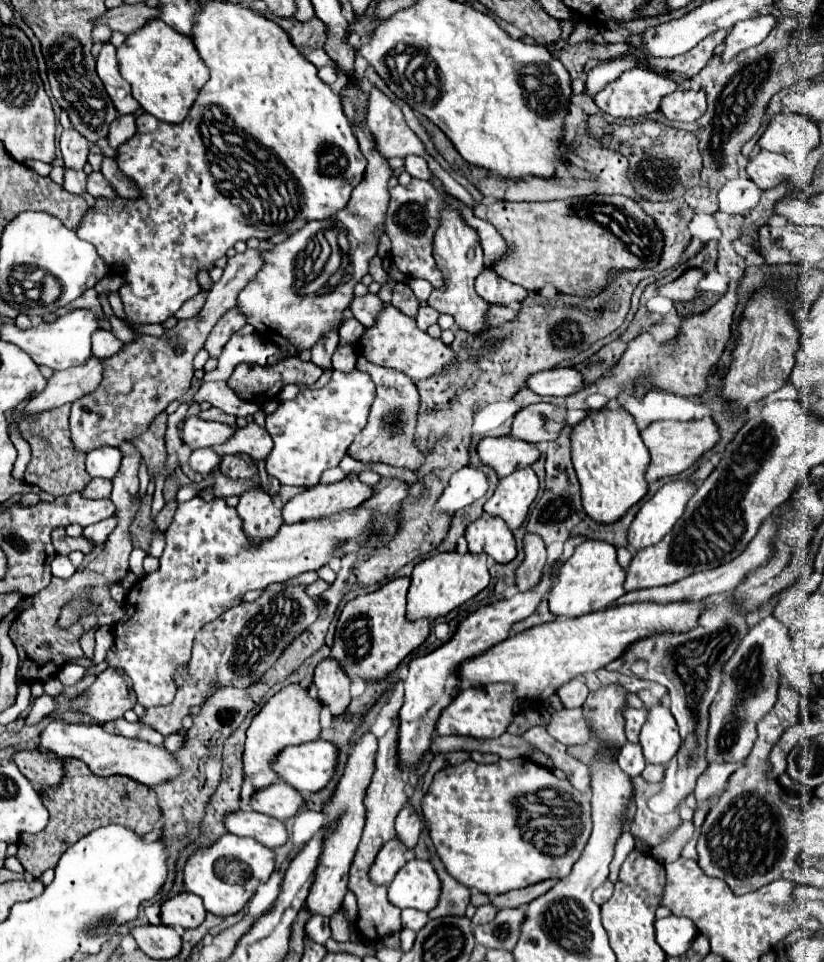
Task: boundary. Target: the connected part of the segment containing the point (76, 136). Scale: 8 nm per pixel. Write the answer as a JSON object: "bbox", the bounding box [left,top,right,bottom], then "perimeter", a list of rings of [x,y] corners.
{"bbox":[59,130,89,168],"perimeter":[[[63,130],[59,138],[59,148],[63,152],[63,160],[67,168],[83,168],[89,156],[89,142],[75,130]]]}

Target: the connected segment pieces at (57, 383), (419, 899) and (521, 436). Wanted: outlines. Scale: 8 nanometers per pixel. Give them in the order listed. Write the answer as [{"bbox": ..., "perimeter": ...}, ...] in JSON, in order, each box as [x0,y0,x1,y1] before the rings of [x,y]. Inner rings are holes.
[{"bbox":[25,356,103,422],"perimeter":[[[91,356],[84,365],[71,367],[61,372],[55,372],[41,394],[31,398],[25,406],[25,416],[29,422],[35,420],[37,414],[59,408],[67,402],[75,402],[83,394],[93,392],[103,378],[103,360]]]},{"bbox":[389,860,441,912],"perimeter":[[[409,860],[389,886],[389,900],[397,908],[415,908],[429,912],[437,906],[441,882],[429,860]]]},{"bbox":[511,404,565,442],"perimeter":[[[529,404],[513,416],[511,436],[523,442],[555,440],[565,426],[565,408],[553,404]]]}]

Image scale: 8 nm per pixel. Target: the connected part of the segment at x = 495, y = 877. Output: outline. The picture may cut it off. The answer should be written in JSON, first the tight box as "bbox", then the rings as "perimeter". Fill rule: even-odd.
{"bbox":[421,758,591,894],"perimeter":[[[501,758],[495,764],[465,760],[447,766],[433,776],[429,790],[421,800],[421,808],[437,856],[443,860],[447,872],[463,886],[483,894],[503,894],[547,878],[565,878],[591,836],[589,800],[575,790],[569,780],[555,778],[549,768],[539,766],[529,758]]]}

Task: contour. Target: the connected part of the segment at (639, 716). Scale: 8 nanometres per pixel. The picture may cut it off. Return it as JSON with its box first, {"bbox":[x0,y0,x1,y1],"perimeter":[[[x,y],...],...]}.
{"bbox":[629,708,647,742],"perimeter":[[[631,708],[631,716],[629,716],[629,740],[631,742],[637,742],[639,740],[639,730],[645,722],[645,716],[647,716],[647,710],[645,708]]]}

